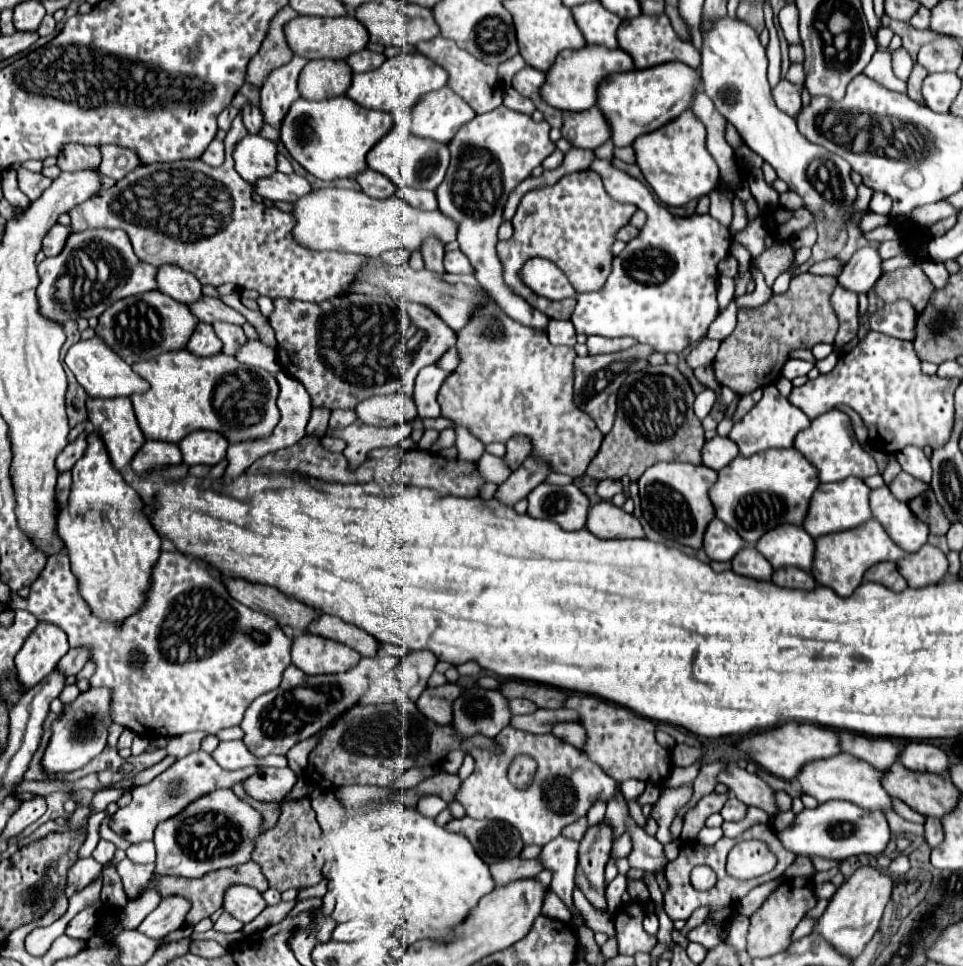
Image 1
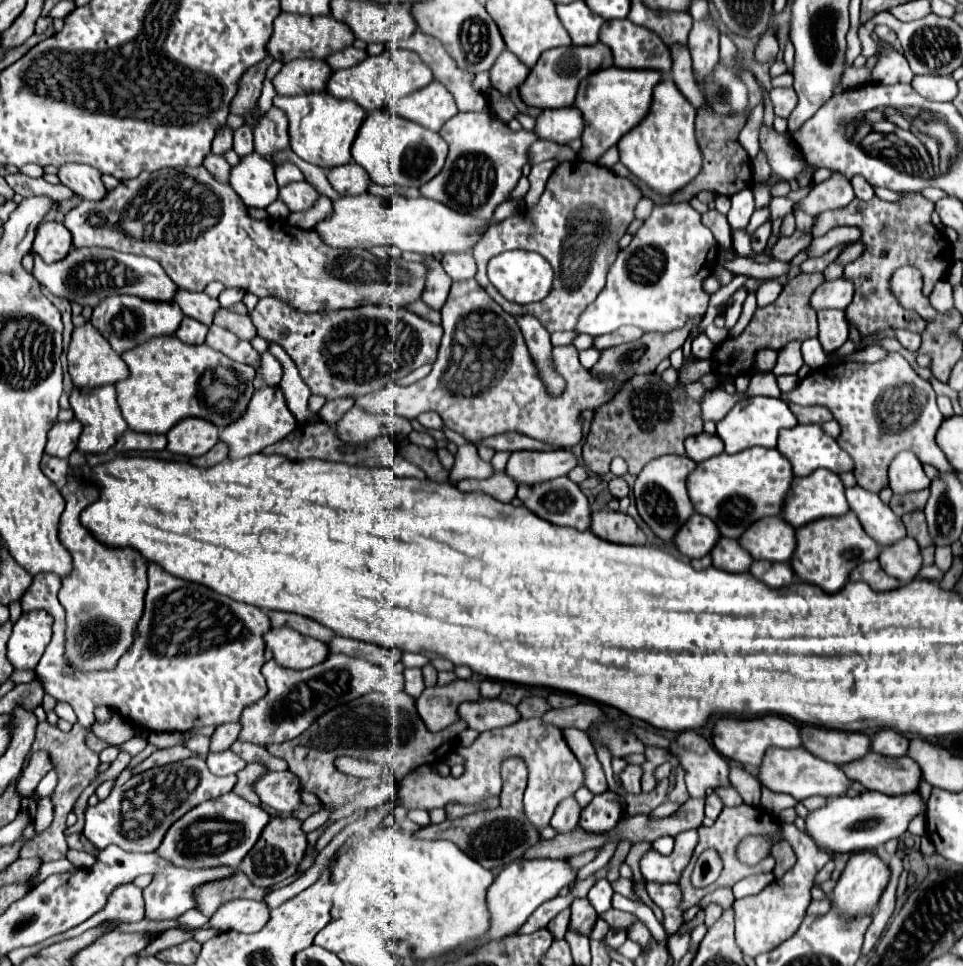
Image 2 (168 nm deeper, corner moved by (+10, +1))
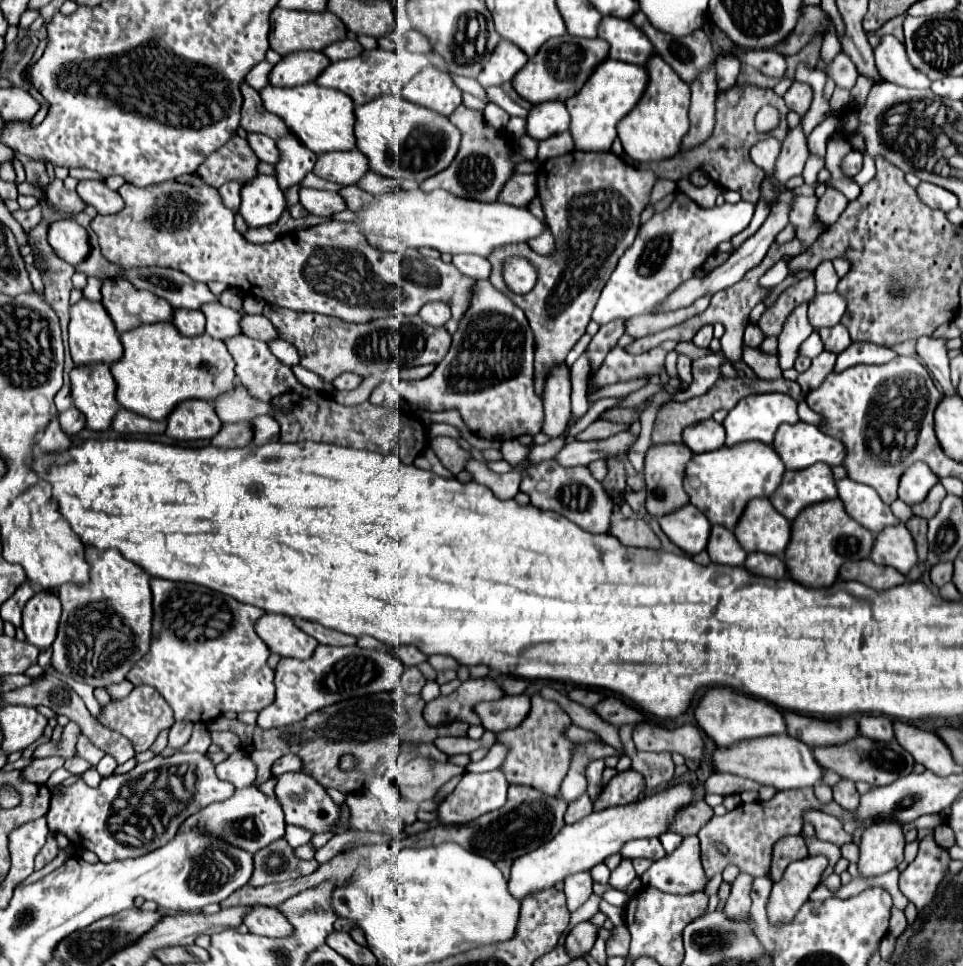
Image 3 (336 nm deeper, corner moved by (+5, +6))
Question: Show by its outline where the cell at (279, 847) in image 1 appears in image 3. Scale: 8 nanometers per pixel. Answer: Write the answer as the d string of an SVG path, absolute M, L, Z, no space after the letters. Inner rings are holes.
M285 839L271 843L255 853L255 871L249 881L251 887L263 887L277 881L289 881L303 875L311 875L319 867L317 861L301 861L293 855L293 849Z

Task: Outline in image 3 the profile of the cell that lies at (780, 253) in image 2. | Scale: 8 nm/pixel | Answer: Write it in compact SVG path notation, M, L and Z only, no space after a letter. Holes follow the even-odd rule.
M827 187L825 195L819 199L819 205L817 205L817 219L823 223L823 225L831 225L839 219L839 215L845 211L849 199L839 191L839 189L833 189L833 187Z

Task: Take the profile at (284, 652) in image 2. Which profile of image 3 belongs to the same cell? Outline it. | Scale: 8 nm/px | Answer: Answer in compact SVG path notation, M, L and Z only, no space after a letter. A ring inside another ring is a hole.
M263 615L255 623L257 635L265 645L281 657L307 659L319 645L311 635L303 633L291 619L285 615Z

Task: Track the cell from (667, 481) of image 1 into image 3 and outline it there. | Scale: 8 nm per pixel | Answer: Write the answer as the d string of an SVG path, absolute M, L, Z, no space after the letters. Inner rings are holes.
M669 443L669 445L657 445L651 447L645 455L645 483L647 483L647 511L653 517L663 517L685 503L689 503L689 497L683 489L683 469L687 461L693 457L691 449L683 443Z

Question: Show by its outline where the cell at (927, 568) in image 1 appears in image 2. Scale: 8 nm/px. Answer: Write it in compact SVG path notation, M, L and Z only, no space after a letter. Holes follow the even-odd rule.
M904 538L888 548L882 548L880 552L880 564L882 568L898 578L902 584L908 584L914 580L922 568L922 552L914 538Z

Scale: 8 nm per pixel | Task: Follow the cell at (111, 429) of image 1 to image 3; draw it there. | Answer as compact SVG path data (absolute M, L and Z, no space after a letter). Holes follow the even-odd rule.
M105 363L79 365L69 373L71 399L87 417L87 427L93 431L107 431L113 415L119 411L115 399L115 379Z

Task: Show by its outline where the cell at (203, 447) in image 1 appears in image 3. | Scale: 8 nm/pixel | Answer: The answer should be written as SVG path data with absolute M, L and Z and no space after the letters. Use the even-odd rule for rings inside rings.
M187 399L169 413L165 435L175 441L193 441L211 439L219 429L221 419L217 419L211 403L201 399Z

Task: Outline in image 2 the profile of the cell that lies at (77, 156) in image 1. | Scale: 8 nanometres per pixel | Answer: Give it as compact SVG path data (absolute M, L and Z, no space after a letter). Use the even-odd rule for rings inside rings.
M62 164L58 168L58 178L72 192L80 194L84 200L100 200L106 194L106 188L100 180L100 172L88 164Z

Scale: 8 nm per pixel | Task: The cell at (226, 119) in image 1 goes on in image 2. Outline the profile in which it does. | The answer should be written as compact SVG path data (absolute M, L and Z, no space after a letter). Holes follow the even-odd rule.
M224 124L222 128L218 128L214 142L212 142L212 152L216 154L224 154L228 148L232 148L232 128L228 124Z

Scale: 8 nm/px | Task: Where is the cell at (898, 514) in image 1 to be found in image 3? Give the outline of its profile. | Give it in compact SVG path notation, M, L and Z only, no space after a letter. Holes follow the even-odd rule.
M849 477L839 479L837 495L845 505L845 511L871 533L879 533L883 527L899 523L893 517L889 505L885 505L881 501L877 491L873 491L871 487L863 485L863 483L851 481Z

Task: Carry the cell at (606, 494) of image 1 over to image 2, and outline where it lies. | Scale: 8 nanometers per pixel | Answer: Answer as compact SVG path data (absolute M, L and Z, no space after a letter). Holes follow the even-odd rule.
M616 477L611 480L608 488L610 488L610 493L617 499L628 496L630 492L628 484L621 477Z

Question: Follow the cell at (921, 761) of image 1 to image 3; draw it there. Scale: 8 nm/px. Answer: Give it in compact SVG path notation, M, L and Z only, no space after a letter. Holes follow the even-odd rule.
M861 715L859 733L863 737L875 739L875 741L891 741L891 739L895 739L893 723L885 715Z

